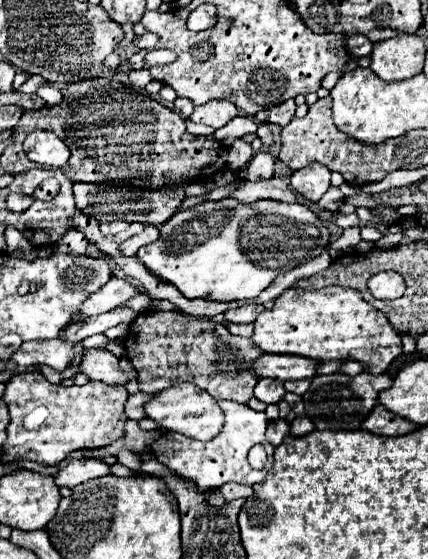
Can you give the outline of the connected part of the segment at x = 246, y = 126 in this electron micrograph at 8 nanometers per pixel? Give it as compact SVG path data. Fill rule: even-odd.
M234 117L228 125L224 125L222 129L216 129L214 139L220 141L224 147L228 147L234 139L244 137L248 133L256 133L256 123L250 117Z

